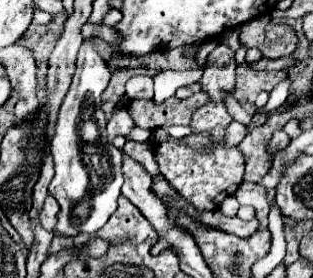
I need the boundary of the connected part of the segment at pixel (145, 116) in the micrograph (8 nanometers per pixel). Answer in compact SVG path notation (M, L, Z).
M199 91L187 99L169 97L167 101L159 103L159 105L155 101L133 99L133 101L129 101L127 111L133 117L137 127L153 131L163 125L189 125L195 109L203 107L207 103L207 99L209 97L205 95L205 91Z

